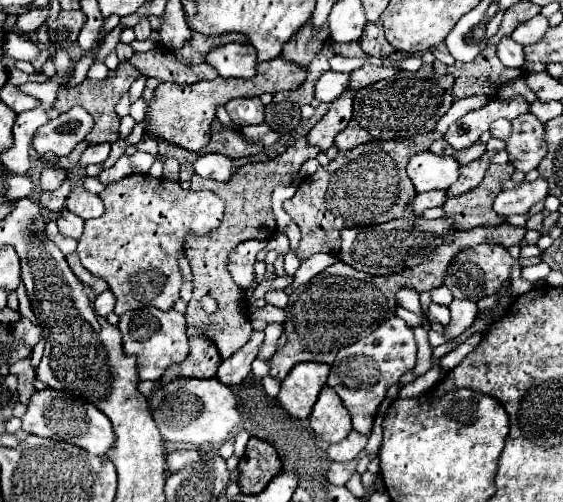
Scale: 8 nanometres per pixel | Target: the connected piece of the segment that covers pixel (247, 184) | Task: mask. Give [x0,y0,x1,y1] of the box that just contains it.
[185,136,321,358]

